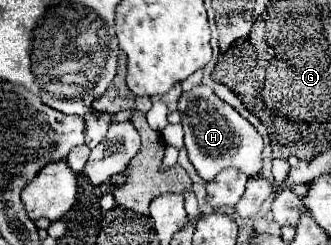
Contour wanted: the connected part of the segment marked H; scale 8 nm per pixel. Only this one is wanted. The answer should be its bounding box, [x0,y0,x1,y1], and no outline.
[179,84,263,182]

